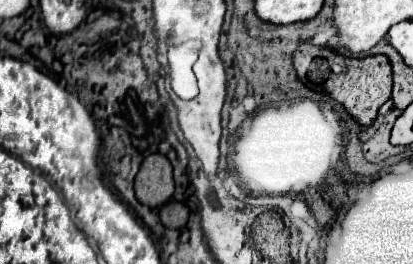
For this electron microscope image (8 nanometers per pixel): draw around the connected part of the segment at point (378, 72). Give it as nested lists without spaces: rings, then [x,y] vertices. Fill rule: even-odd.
[[[329,50],[329,54],[325,54],[325,58],[331,60],[331,68],[333,68],[331,76],[325,80],[325,90],[331,96],[337,94],[335,100],[339,100],[359,124],[369,126],[377,118],[379,108],[391,96],[391,88],[393,88],[391,62],[383,54],[365,56],[365,58],[347,58],[347,56],[335,54],[331,50]],[[351,64],[353,64],[353,68],[351,68]],[[357,98],[363,98],[363,100],[357,100]]]

